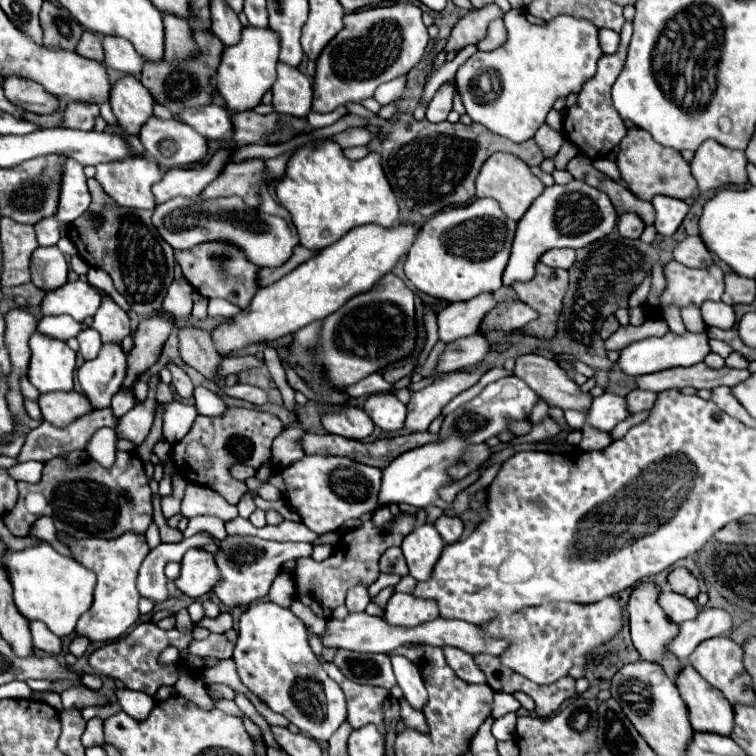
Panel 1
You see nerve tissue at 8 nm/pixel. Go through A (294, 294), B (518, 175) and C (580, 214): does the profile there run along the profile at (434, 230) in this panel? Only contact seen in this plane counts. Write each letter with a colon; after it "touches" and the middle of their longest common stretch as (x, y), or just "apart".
A: touches (411, 244)
B: touches (499, 207)
C: touches (509, 254)

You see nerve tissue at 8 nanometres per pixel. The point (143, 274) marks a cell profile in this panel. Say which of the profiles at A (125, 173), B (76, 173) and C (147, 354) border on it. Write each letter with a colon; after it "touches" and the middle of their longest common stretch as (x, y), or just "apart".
A: touches (115, 200)
B: touches (89, 204)
C: touches (149, 316)

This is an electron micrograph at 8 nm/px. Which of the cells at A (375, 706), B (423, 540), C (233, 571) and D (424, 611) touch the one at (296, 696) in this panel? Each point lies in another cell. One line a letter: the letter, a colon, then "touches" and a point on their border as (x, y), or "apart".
A: touches (339, 687)
B: apart
C: touches (256, 601)
D: apart

